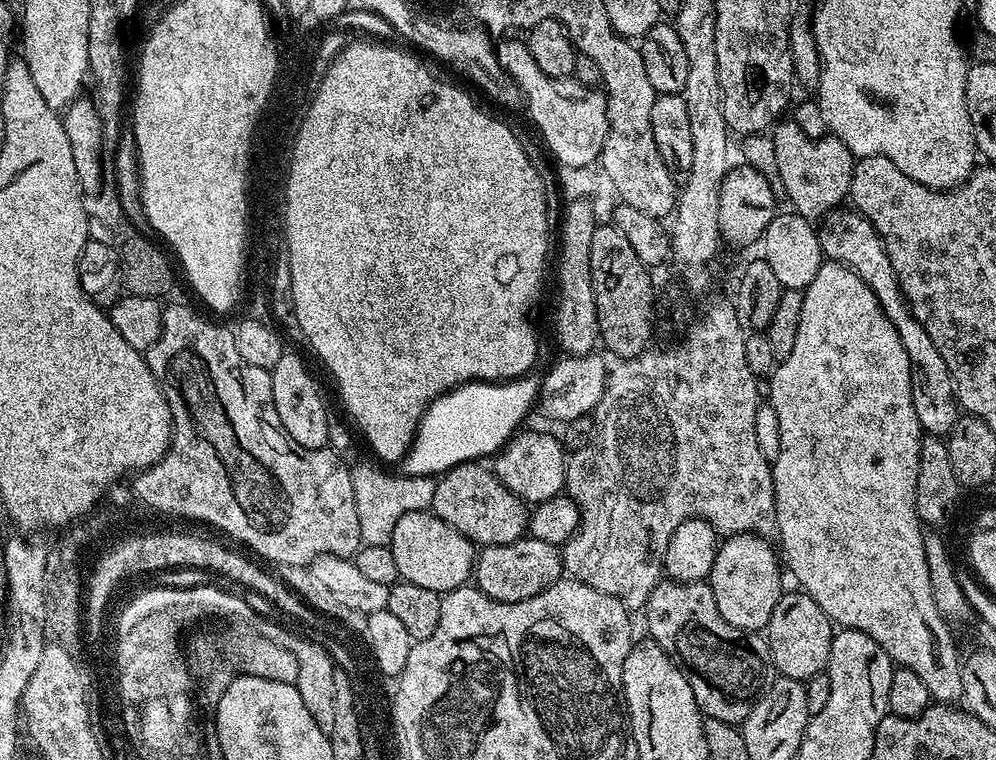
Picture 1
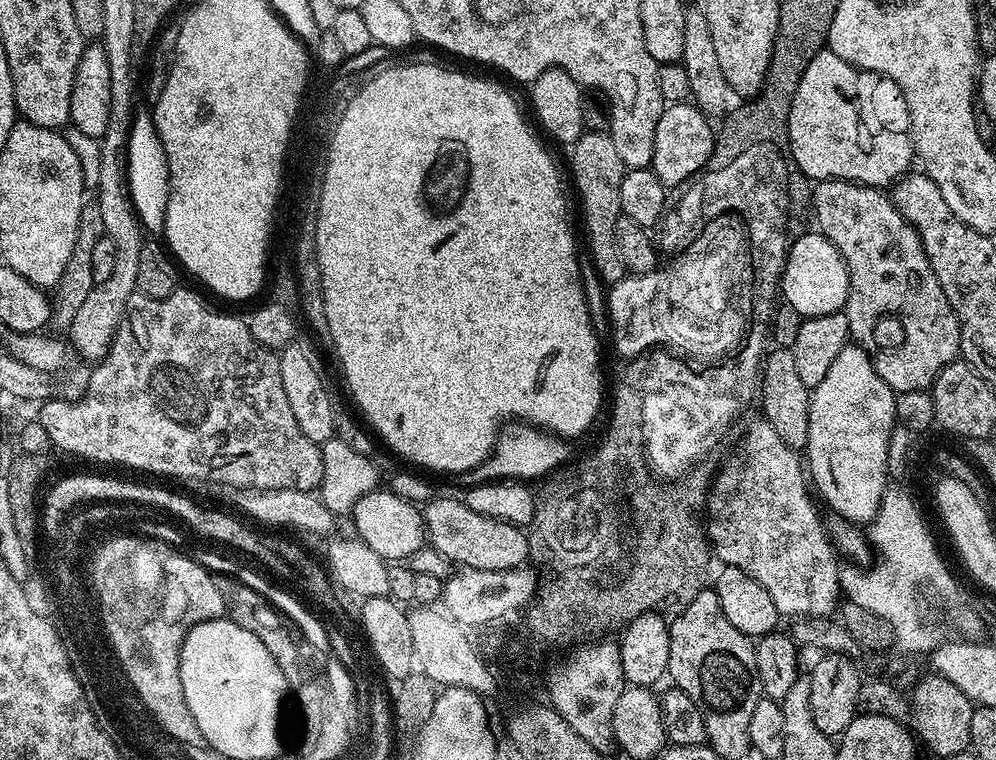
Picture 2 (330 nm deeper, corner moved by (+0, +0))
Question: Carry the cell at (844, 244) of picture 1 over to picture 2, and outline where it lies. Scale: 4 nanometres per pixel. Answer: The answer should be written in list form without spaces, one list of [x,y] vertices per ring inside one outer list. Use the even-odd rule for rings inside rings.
[[[848,180],[819,181],[812,188],[810,212],[814,217],[814,224],[816,220],[817,225],[815,224],[815,227],[818,229],[820,235],[825,236],[834,245],[840,257],[846,262],[846,270],[848,271],[848,297],[842,310],[846,314],[849,337],[855,343],[859,344],[861,348],[874,350],[874,355],[872,356],[874,370],[878,374],[878,378],[882,378],[882,382],[886,382],[886,386],[890,386],[893,392],[899,394],[901,392],[923,392],[931,389],[932,384],[936,381],[937,374],[947,364],[953,363],[960,356],[960,326],[956,323],[956,315],[952,312],[952,307],[948,304],[948,299],[944,297],[942,286],[938,282],[938,278],[926,258],[924,247],[920,242],[920,235],[916,233],[915,228],[909,224],[908,219],[895,208],[891,199],[881,189],[869,188],[867,184],[852,184]]]

